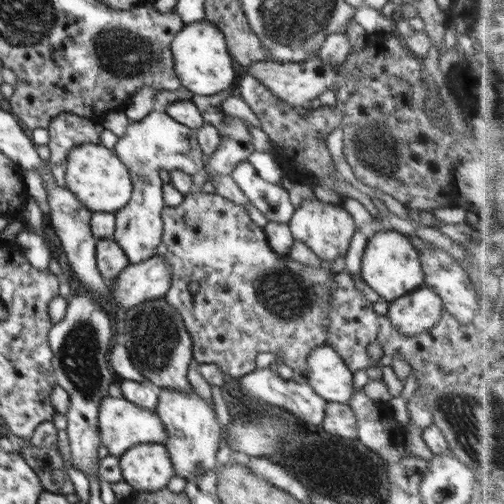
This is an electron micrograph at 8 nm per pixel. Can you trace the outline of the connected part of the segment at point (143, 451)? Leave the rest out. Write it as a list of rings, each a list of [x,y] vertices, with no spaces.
[[[143,443],[132,446],[120,457],[123,480],[128,482],[137,492],[159,491],[167,488],[170,478],[176,475],[170,455],[162,444]]]

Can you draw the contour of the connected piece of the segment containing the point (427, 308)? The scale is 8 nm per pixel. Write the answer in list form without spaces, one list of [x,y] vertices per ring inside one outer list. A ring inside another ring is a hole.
[[[424,284],[388,303],[392,325],[404,335],[418,335],[435,326],[445,311],[442,297]]]

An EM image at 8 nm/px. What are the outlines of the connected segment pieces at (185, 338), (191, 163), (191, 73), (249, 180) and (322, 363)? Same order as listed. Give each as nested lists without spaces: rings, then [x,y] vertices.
[[[165,297],[146,300],[126,312],[124,336],[126,348],[135,368],[159,390],[168,388],[177,392],[192,392],[187,371],[193,361],[193,342],[186,330],[182,315]]]
[[[162,110],[150,112],[138,122],[132,120],[113,150],[130,172],[132,196],[124,208],[115,212],[112,238],[122,247],[130,264],[138,264],[156,255],[156,248],[163,238],[164,184],[159,172],[162,169],[168,172],[180,170],[192,177],[196,172],[203,172],[205,157],[197,141],[196,129],[184,128]]]
[[[206,20],[184,25],[171,43],[174,72],[182,86],[200,96],[212,96],[229,88],[234,82],[233,58],[220,30],[212,27]]]
[[[248,161],[240,162],[231,176],[248,196],[252,203],[268,221],[287,223],[294,214],[294,206],[288,196],[288,191],[281,183],[274,184],[262,179],[254,166]]]
[[[330,345],[312,349],[308,354],[309,370],[304,380],[327,401],[349,404],[355,394],[353,373]]]

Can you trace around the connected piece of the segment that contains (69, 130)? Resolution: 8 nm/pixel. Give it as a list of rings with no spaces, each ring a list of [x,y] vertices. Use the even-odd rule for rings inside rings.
[[[62,112],[56,115],[47,128],[50,159],[45,161],[45,164],[50,172],[54,165],[66,163],[68,152],[75,146],[100,143],[103,129],[103,125],[98,125],[76,114]]]

